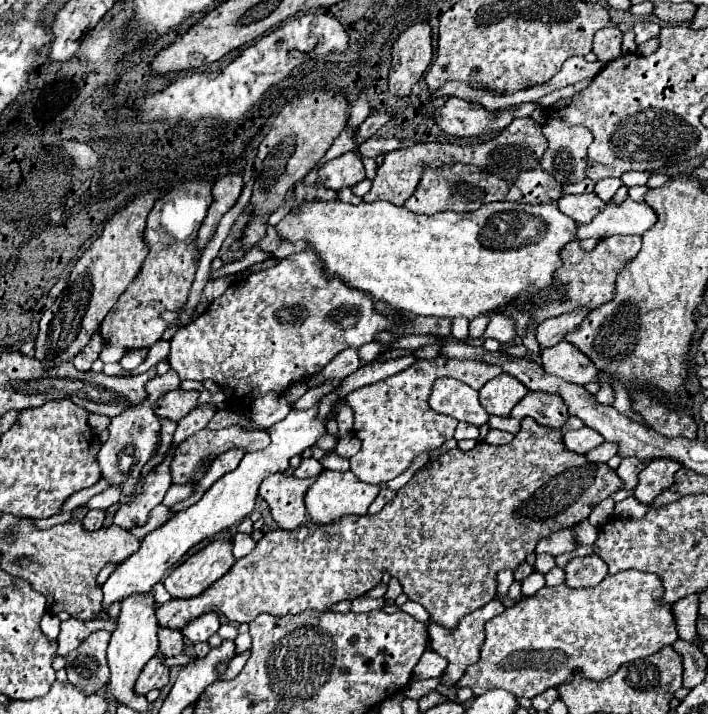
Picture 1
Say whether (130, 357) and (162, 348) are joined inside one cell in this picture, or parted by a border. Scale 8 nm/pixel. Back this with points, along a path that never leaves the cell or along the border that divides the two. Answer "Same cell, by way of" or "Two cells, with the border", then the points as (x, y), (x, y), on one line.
Two cells, with the border (131, 371), (137, 369), (142, 363), (145, 362), (150, 348)

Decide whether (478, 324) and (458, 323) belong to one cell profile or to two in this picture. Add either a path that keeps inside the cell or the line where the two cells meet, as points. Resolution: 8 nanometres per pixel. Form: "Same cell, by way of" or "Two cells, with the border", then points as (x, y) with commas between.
Two cells, with the border (469, 320), (469, 338)

